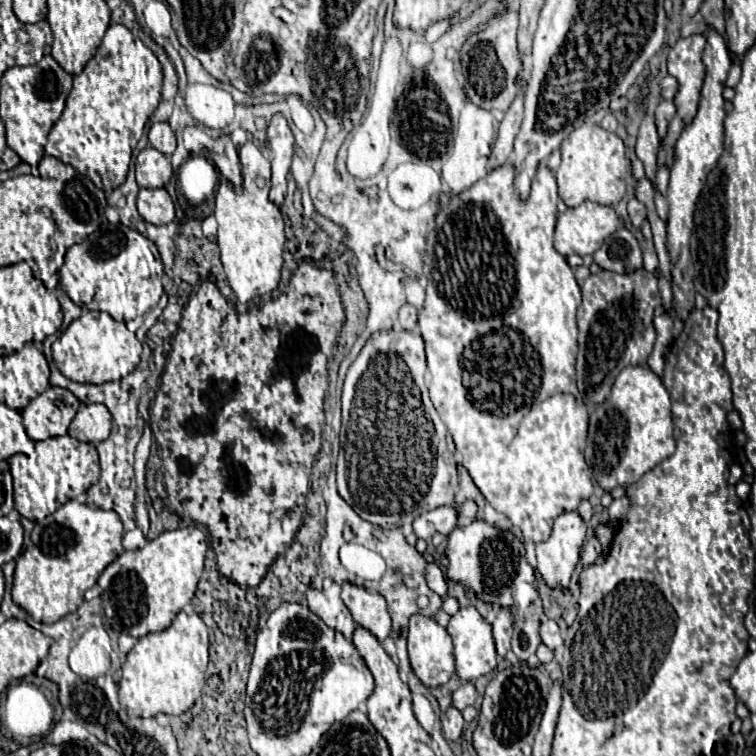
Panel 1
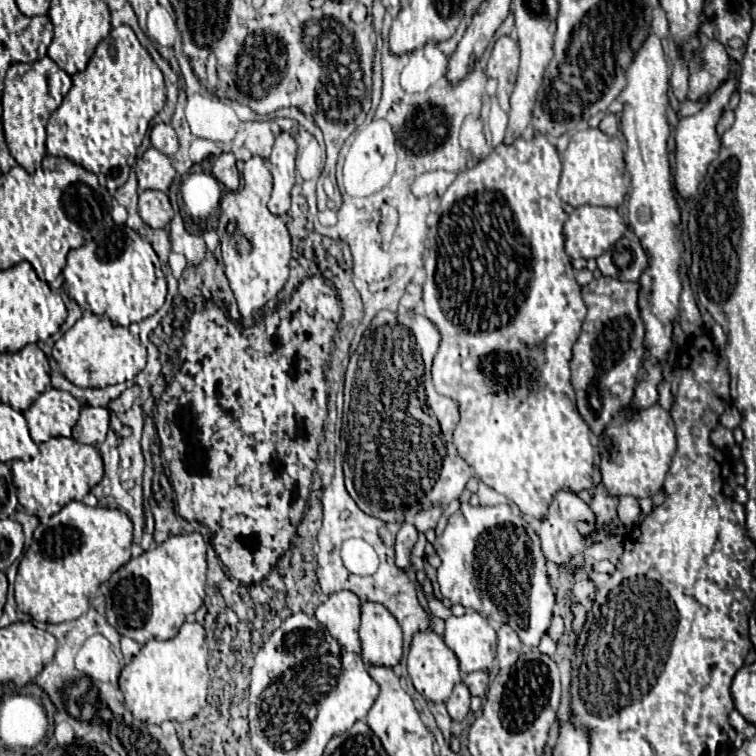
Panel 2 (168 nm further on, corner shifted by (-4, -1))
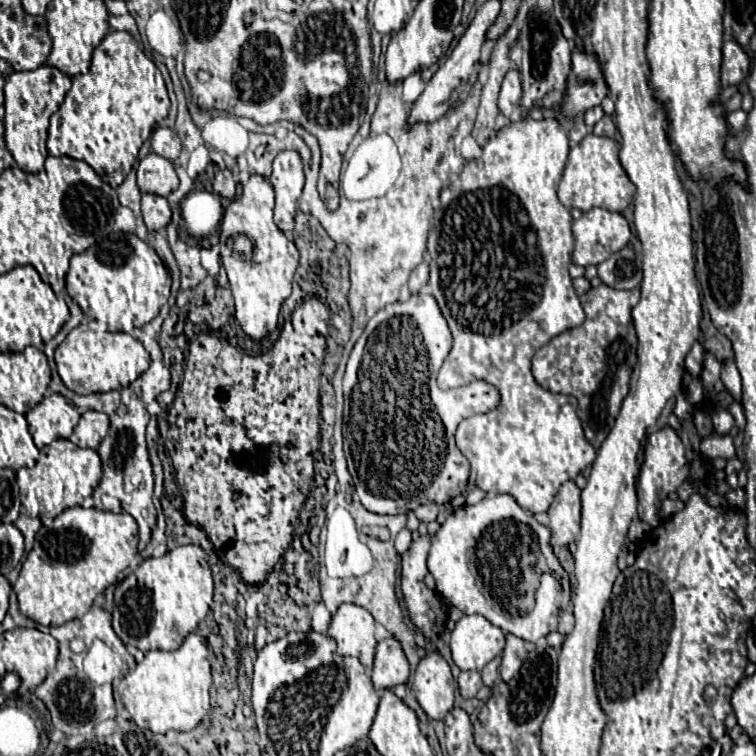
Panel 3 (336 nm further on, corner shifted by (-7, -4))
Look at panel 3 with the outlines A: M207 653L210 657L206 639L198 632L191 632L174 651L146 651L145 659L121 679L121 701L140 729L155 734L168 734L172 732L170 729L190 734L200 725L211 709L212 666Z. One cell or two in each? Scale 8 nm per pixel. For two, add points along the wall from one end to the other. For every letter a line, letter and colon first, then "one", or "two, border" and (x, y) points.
A: one

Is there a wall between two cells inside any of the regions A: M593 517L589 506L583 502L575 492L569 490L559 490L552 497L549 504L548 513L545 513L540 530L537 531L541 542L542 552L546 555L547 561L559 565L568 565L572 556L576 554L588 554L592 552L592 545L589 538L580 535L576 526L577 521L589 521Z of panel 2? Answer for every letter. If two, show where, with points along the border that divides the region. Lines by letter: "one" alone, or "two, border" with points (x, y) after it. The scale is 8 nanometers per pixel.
A: one

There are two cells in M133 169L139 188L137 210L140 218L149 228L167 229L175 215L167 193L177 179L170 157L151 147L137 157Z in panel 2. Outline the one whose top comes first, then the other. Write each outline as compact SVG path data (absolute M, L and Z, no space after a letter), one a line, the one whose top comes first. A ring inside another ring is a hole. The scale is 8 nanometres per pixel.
M154 147L137 157L133 169L136 171L139 191L150 189L168 193L171 184L177 179L170 157Z
M158 190L139 191L138 214L149 228L167 229L175 215L170 199Z

